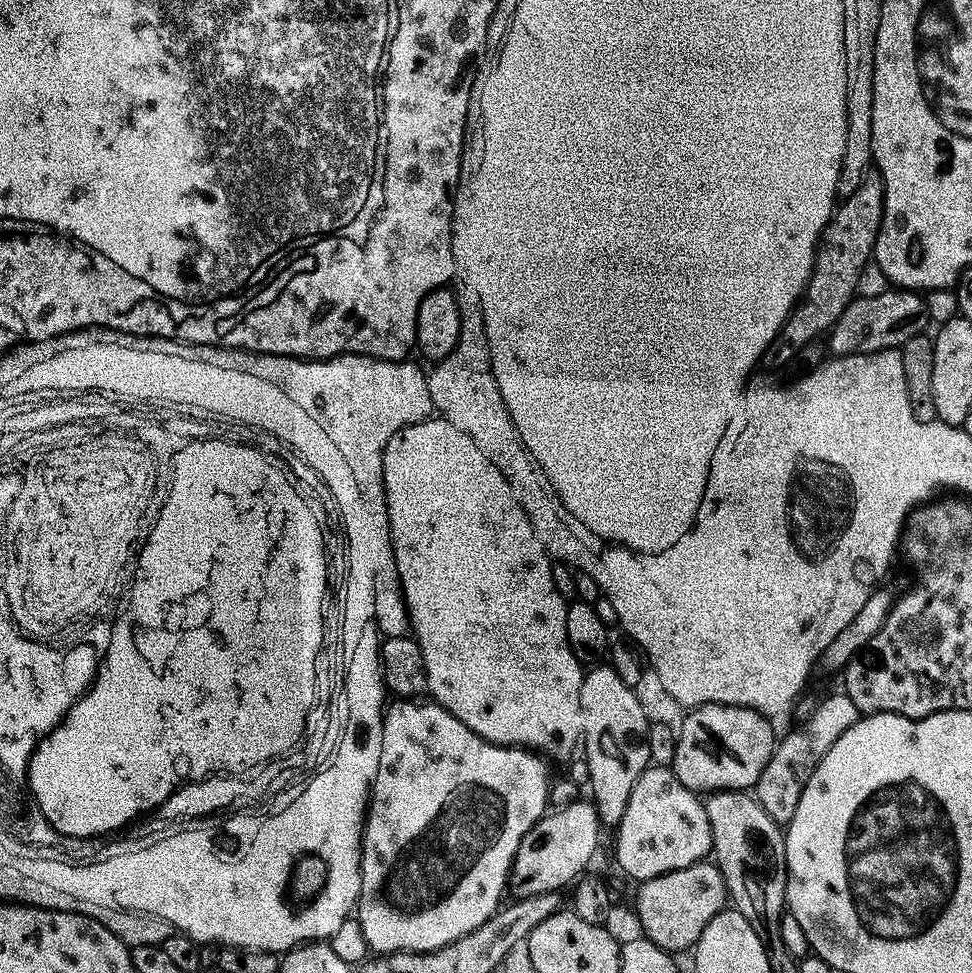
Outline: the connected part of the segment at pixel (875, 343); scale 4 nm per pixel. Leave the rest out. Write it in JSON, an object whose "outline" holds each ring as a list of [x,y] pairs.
{"outline":[[[907,289],[887,290],[868,298],[857,297],[849,305],[828,336],[828,350],[833,357],[867,356],[880,351],[895,351],[904,347],[910,338],[921,336],[927,331],[925,299],[919,293]]]}

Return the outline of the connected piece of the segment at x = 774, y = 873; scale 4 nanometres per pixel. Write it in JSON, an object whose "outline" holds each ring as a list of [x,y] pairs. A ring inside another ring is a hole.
{"outline":[[[718,792],[707,797],[704,805],[710,818],[714,863],[724,876],[735,911],[742,913],[765,942],[786,915],[788,902],[788,863],[785,829],[762,810],[755,795],[748,792]]]}

